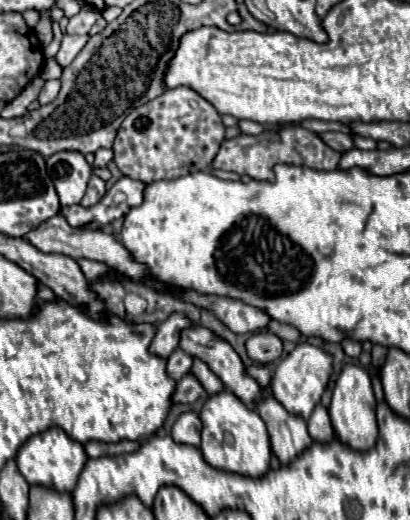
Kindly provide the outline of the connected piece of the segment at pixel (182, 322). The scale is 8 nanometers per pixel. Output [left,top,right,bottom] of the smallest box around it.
[152,313,192,357]

